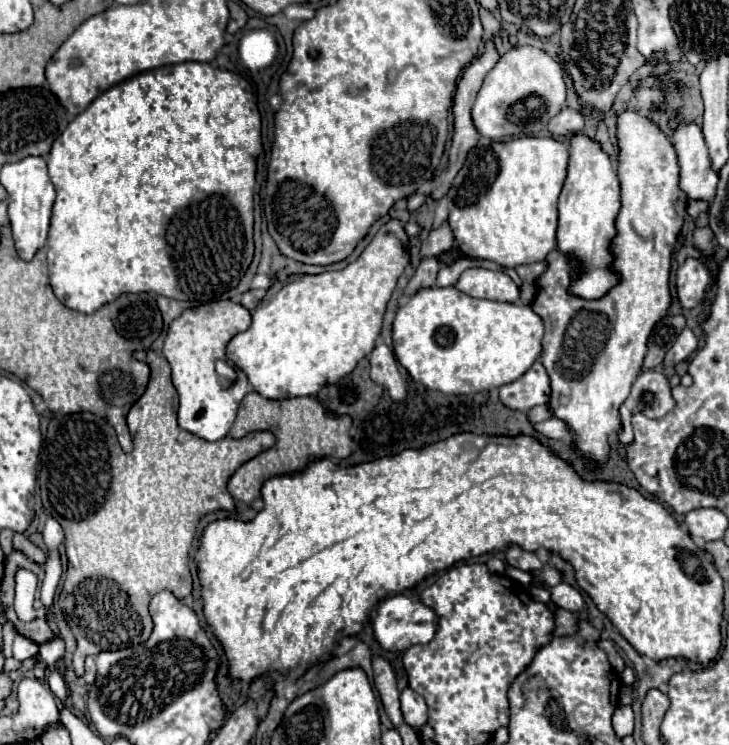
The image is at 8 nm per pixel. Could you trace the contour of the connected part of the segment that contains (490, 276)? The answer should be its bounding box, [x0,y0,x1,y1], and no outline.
[456,268,518,302]

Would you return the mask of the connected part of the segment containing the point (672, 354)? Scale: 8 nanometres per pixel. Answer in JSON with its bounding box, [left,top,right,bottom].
[664,328,698,368]

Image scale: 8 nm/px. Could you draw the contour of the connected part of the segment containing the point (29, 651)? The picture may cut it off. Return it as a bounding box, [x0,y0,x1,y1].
[14,634,38,662]

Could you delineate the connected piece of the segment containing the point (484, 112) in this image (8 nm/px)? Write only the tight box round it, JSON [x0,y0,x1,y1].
[472,46,566,140]

